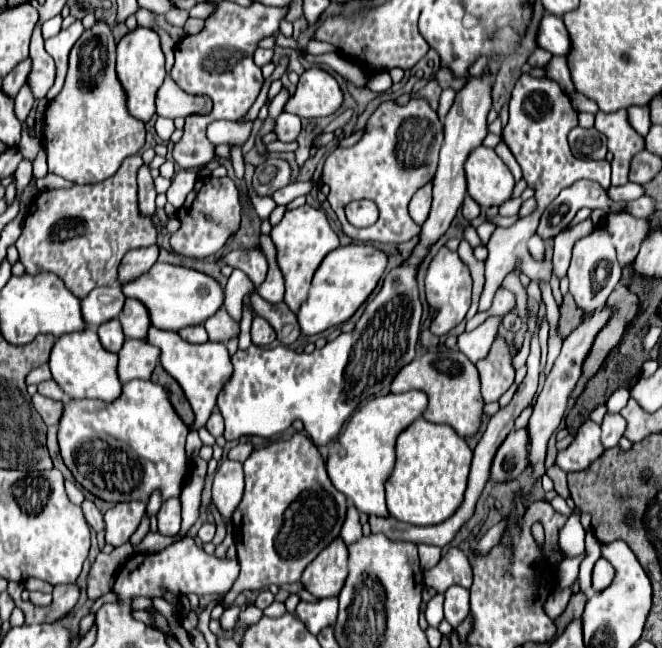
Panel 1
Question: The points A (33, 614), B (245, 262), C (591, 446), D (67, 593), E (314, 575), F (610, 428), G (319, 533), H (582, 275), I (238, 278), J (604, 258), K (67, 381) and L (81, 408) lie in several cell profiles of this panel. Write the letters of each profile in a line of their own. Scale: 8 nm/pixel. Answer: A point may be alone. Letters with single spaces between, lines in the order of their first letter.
A D
B
C
E
F
G
H J
I
K
L

